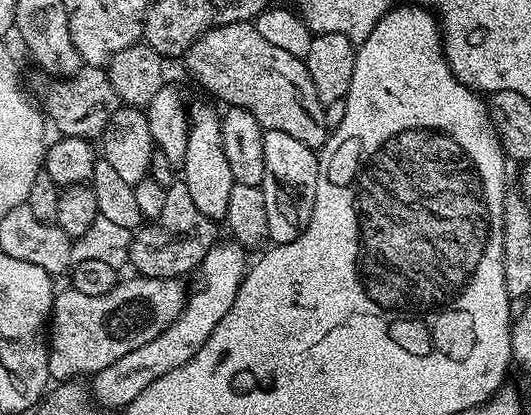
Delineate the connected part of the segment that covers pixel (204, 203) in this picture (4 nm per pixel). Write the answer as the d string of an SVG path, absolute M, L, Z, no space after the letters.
M189 104L187 119L190 123L187 136L187 158L183 165L183 183L187 186L195 207L214 222L224 221L227 214L227 201L231 199L234 186L231 166L227 154L223 154L223 134L219 112L209 104Z

